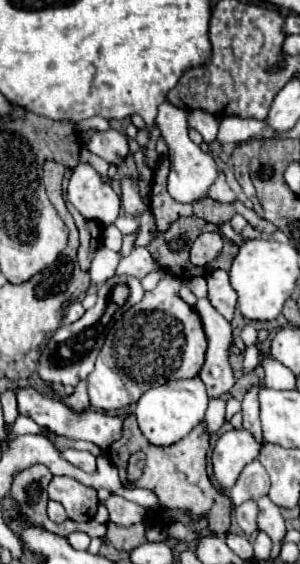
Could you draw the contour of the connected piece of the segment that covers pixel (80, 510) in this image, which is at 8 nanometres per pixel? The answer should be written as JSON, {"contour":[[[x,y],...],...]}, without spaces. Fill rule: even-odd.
{"contour":[[[53,477],[49,483],[49,499],[59,501],[69,519],[73,521],[89,521],[97,513],[97,491],[93,487],[87,487],[79,483],[73,477]]]}

